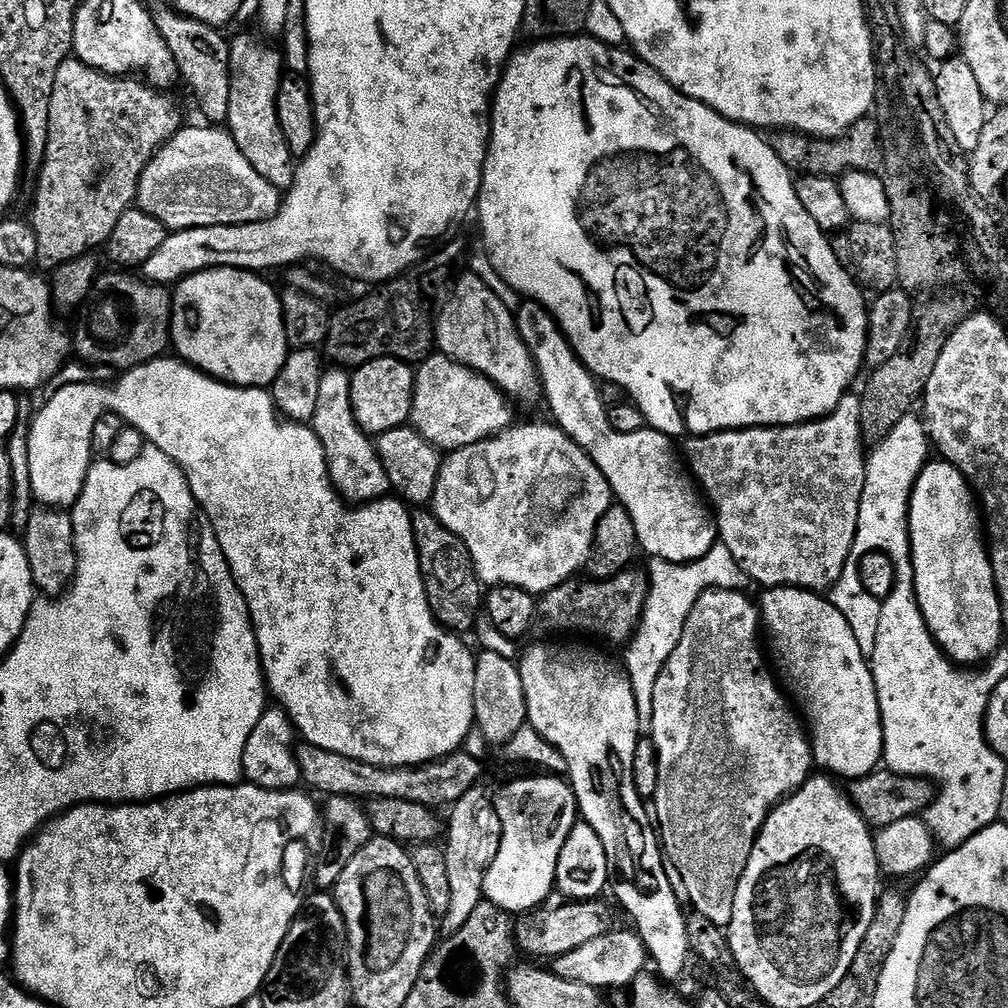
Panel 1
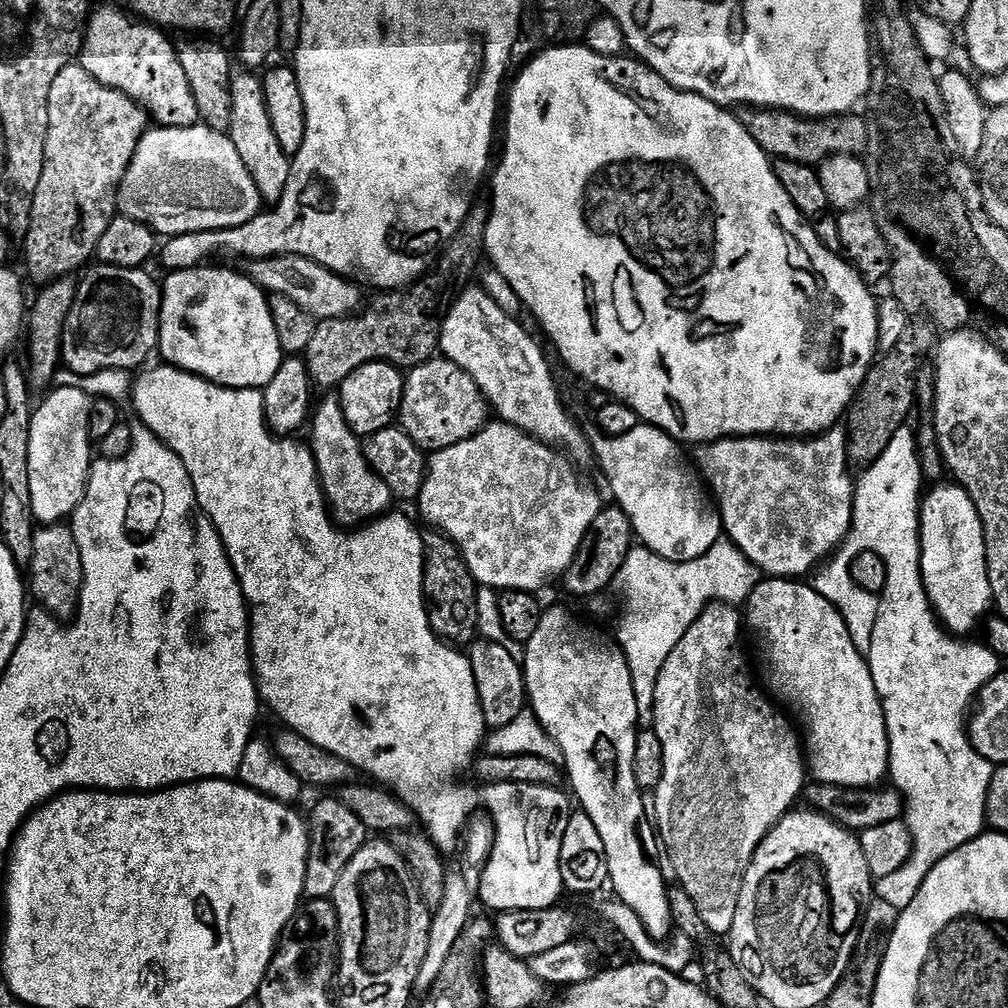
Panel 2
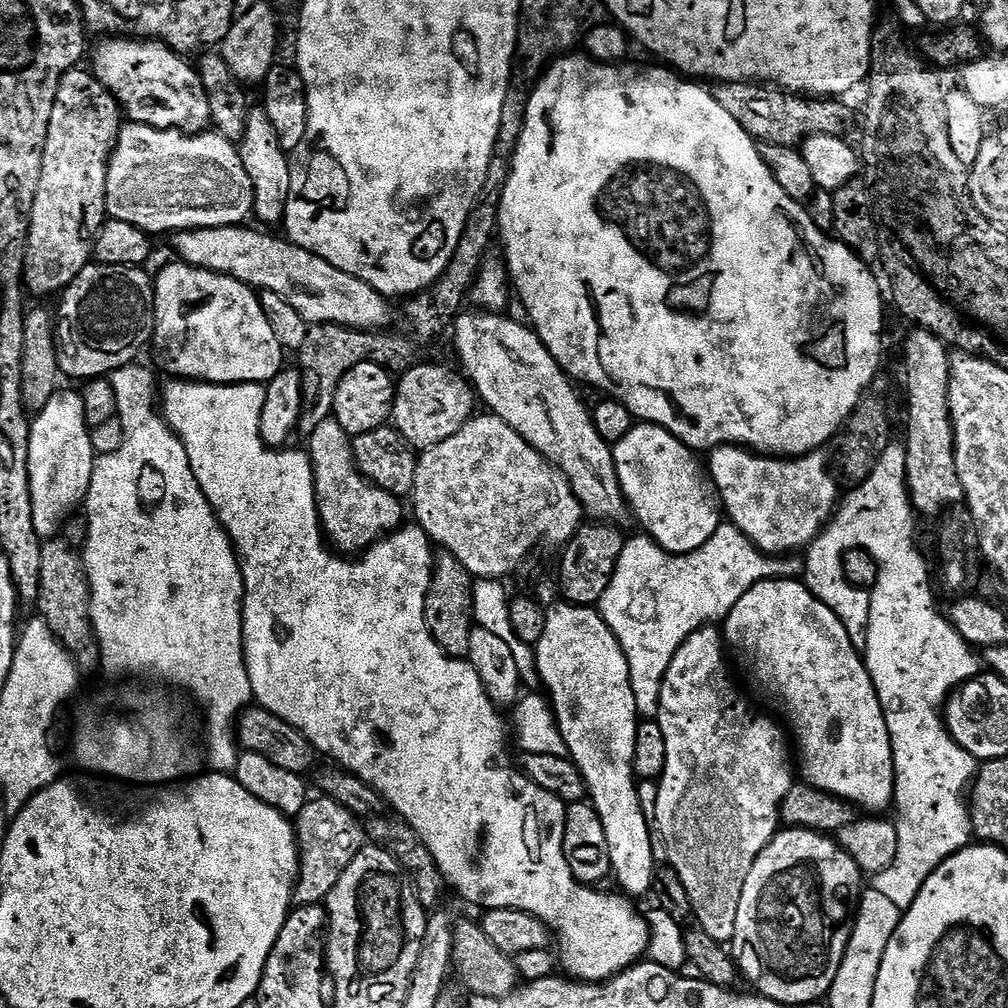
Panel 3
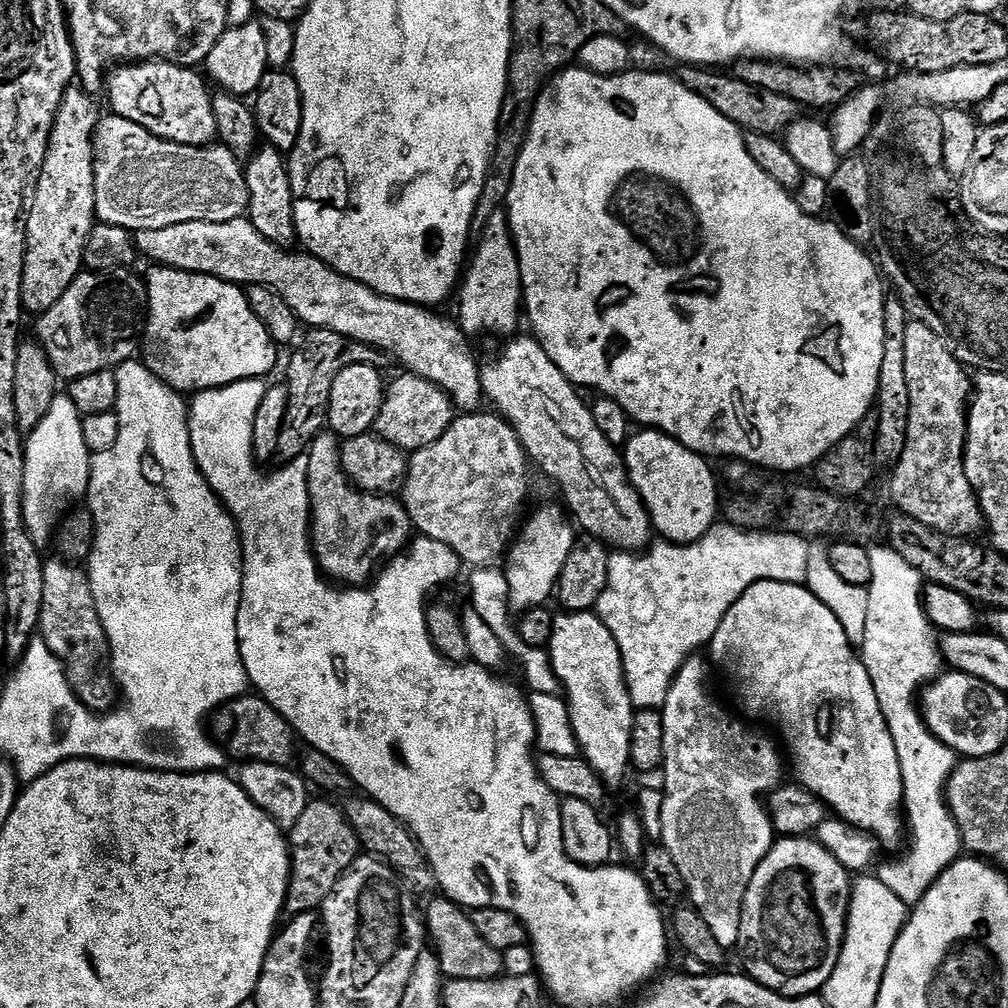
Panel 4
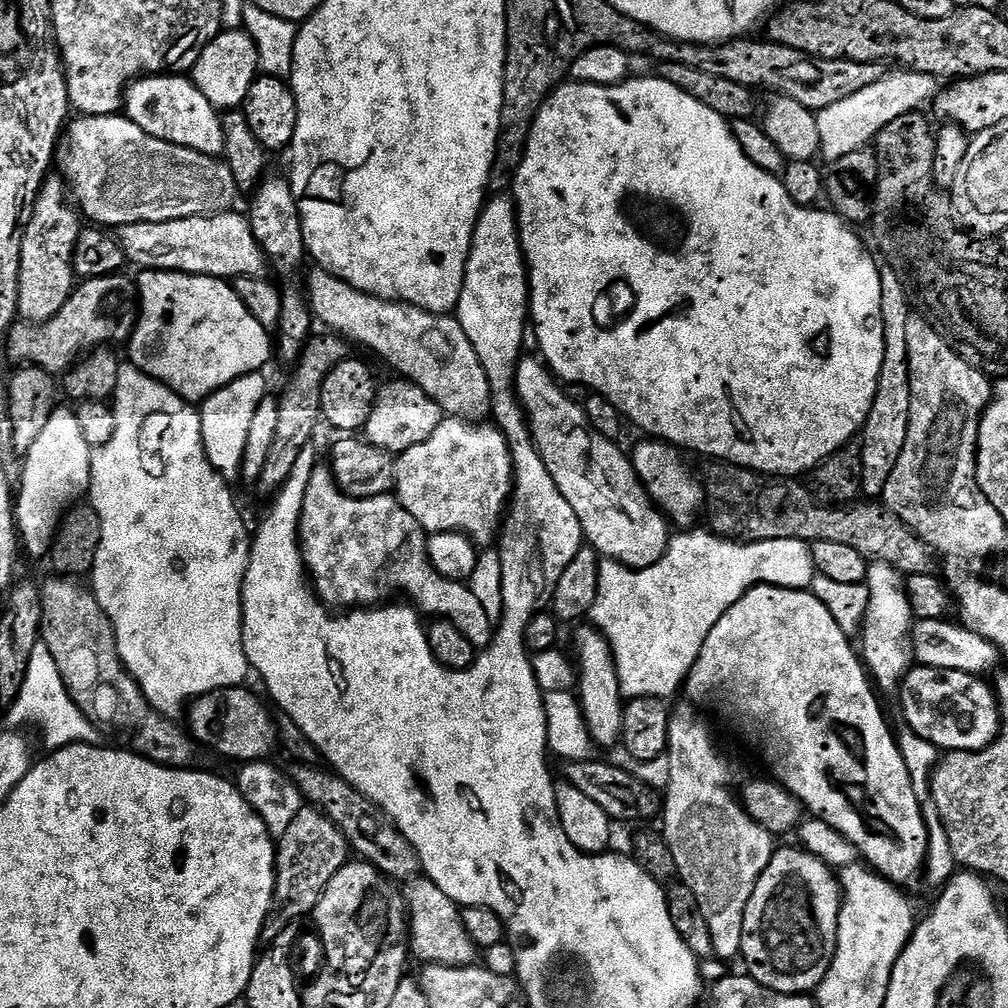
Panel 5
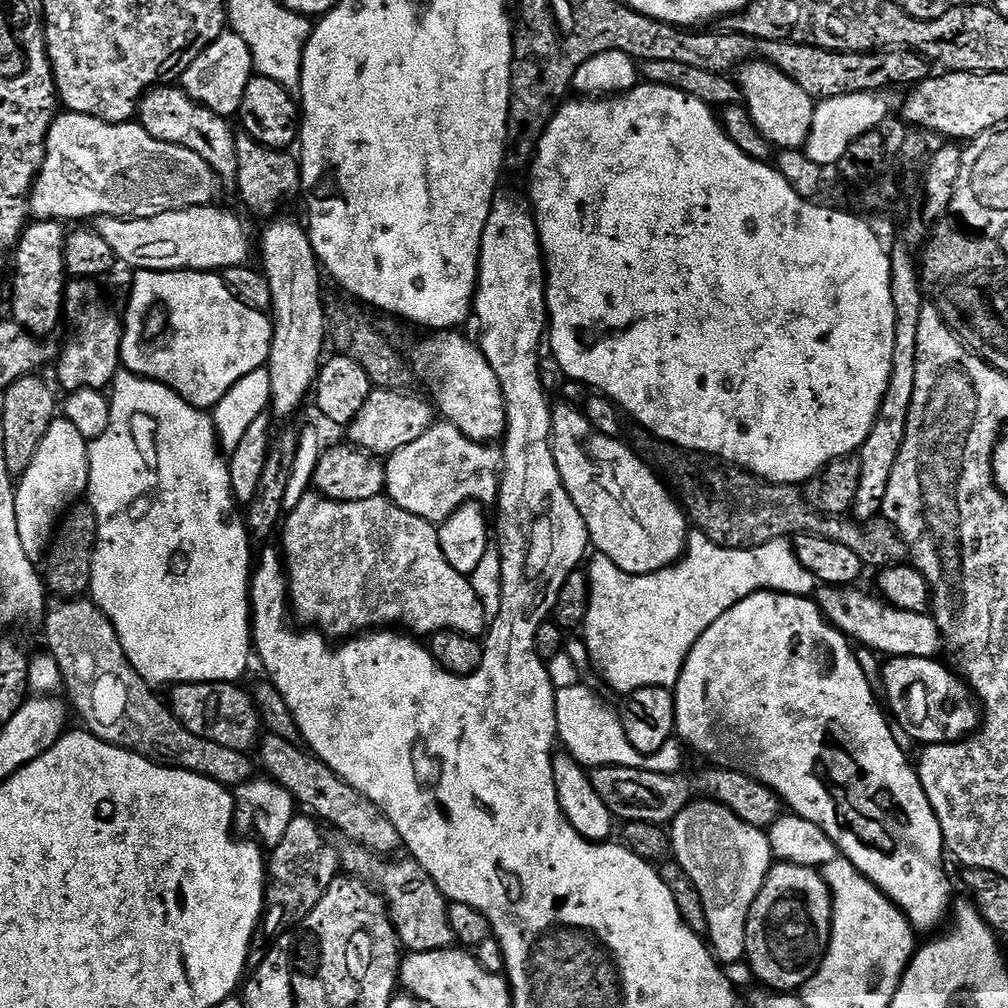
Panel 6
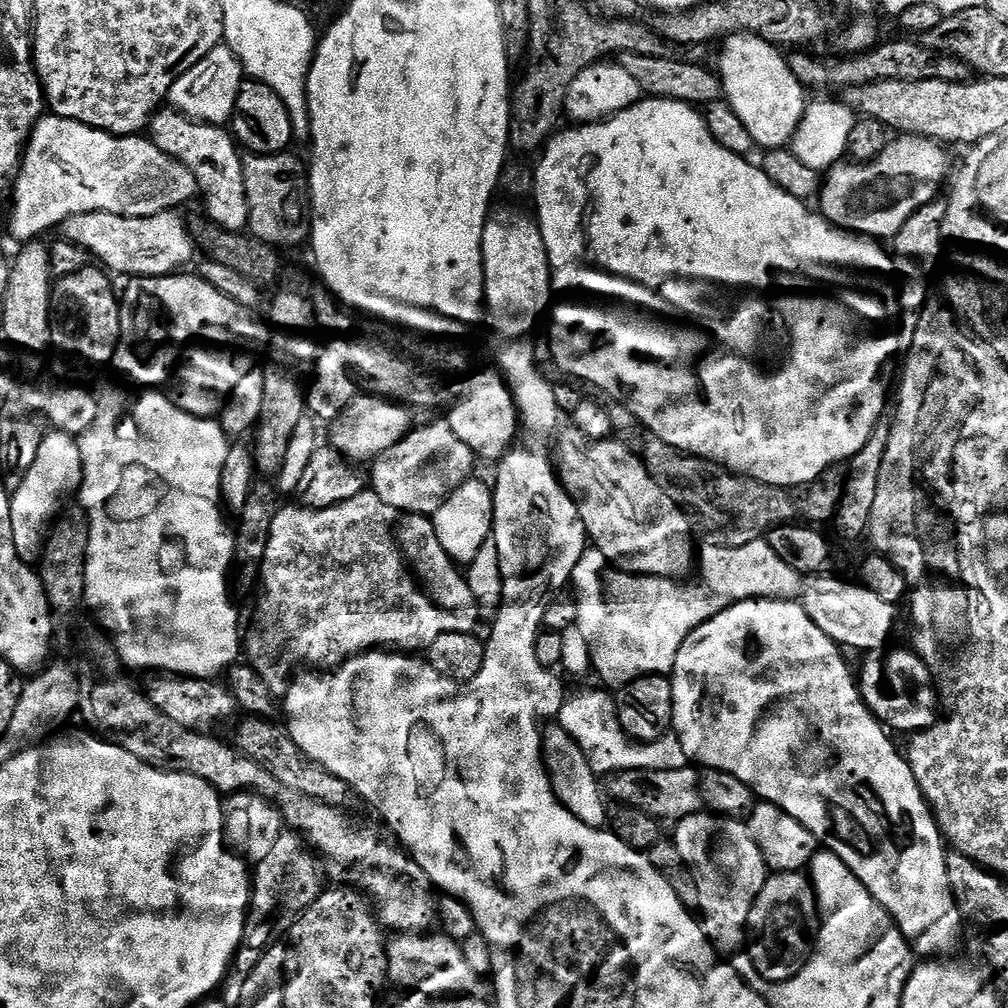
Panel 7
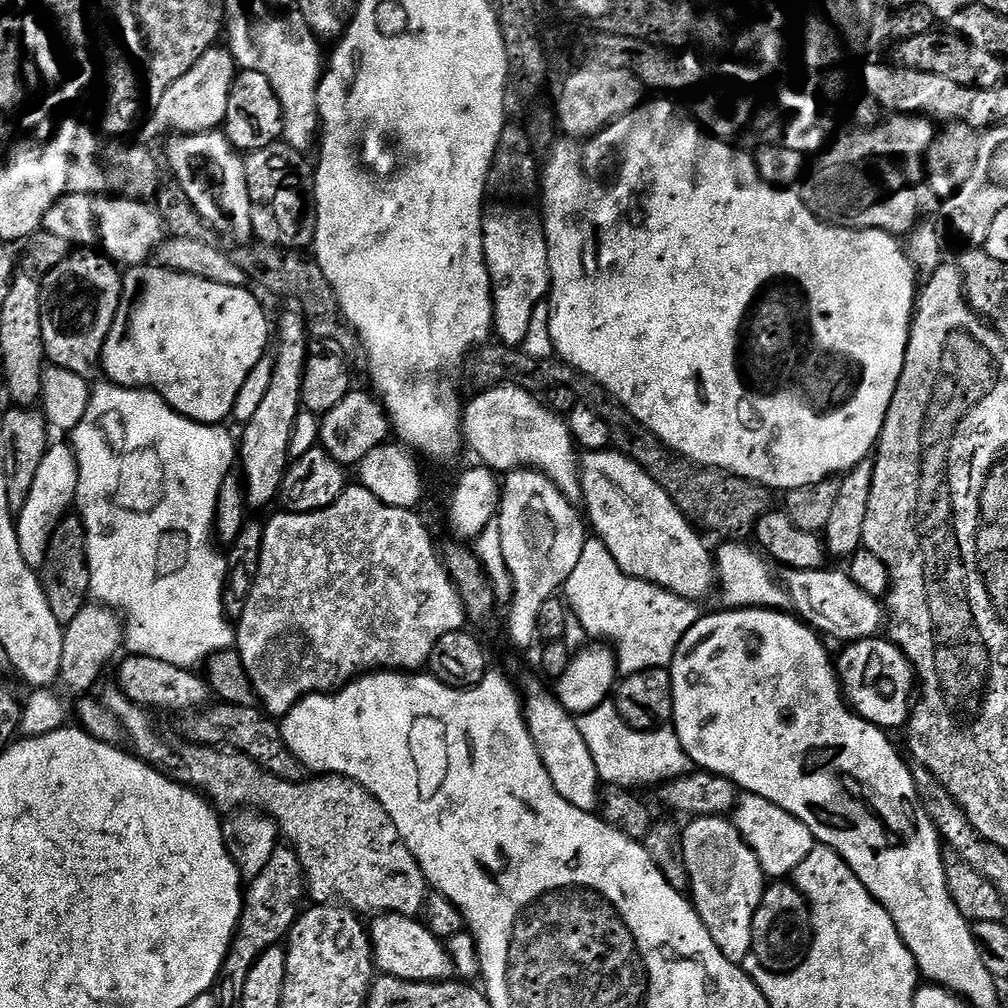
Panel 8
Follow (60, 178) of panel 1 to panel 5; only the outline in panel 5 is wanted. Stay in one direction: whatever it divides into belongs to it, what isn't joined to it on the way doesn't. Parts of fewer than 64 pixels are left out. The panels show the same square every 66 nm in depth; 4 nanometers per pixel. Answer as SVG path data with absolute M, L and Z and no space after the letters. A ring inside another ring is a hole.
M60 178L45 180L40 193L36 195L34 214L30 218L30 226L26 226L26 238L22 238L22 278L18 278L18 310L21 321L30 324L46 322L54 318L54 314L58 314L72 297L72 259L74 246L82 231L80 220L82 221L81 213L70 203L65 181Z

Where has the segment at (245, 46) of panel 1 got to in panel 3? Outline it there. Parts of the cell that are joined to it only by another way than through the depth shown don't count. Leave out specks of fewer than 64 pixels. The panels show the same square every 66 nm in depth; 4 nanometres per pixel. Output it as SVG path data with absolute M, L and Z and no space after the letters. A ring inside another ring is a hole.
M256 106L248 113L246 134L238 141L242 166L246 166L246 174L254 186L255 219L264 224L283 225L286 214L286 202L290 198L290 156L282 150L278 136L274 134L274 126L266 118L263 107Z

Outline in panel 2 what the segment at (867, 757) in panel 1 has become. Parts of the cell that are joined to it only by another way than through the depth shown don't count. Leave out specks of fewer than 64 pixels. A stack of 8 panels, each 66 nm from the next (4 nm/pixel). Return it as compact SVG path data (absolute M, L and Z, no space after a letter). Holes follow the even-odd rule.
M764 578L756 585L756 589L748 595L746 601L746 624L752 627L752 640L756 643L756 648L760 651L760 660L764 663L764 668L768 671L767 687L772 687L771 695L775 697L781 705L789 704L794 711L800 715L800 720L804 723L802 728L802 744L806 749L806 768L812 772L817 781L821 784L836 784L840 788L870 788L881 783L880 779L888 776L888 731L884 721L884 711L878 698L878 690L874 686L874 678L868 669L868 661L865 653L855 648L851 641L850 631L847 630L846 622L843 621L842 614L829 601L816 592L813 585L808 582L797 582L792 578Z

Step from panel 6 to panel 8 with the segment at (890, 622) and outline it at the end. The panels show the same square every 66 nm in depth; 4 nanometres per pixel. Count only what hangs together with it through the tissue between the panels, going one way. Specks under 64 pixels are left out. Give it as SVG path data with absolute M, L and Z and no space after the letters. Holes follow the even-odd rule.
M827 567L818 570L788 570L782 583L788 589L788 598L795 615L825 637L833 636L839 642L871 640L882 628L882 608L848 576L847 571L828 572ZM825 632L825 633L824 633ZM828 635L828 636L827 636Z

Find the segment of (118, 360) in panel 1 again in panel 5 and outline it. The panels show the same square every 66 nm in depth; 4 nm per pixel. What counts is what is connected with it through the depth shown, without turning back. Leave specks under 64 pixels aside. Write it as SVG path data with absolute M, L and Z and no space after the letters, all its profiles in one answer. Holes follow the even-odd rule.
M125 274L114 276L103 276L77 283L72 289L72 297L62 306L54 318L50 318L41 324L30 324L18 322L10 330L6 341L8 356L16 366L31 366L41 368L53 374L63 374L77 363L85 354L105 346L116 346L112 344L127 345L132 339L132 331L140 317L140 290L135 279L132 280Z

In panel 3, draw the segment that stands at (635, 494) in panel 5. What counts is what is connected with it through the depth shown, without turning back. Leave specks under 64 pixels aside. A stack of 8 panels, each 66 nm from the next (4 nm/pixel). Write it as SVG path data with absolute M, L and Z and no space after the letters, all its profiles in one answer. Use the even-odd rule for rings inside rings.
M483 310L471 311L465 311L454 321L456 352L460 355L459 367L482 401L483 407L485 404L488 407L485 409L491 415L502 418L502 422L506 422L510 430L526 438L526 442L530 442L530 446L534 446L538 454L542 454L549 464L560 469L560 473L570 482L580 507L593 521L624 526L624 523L630 520L630 509L620 489L612 448L598 434L589 405L584 405L576 393L577 385L568 373L560 369L550 350L546 350L540 337L527 323L524 325L516 320L507 320L507 315L504 314L489 314Z

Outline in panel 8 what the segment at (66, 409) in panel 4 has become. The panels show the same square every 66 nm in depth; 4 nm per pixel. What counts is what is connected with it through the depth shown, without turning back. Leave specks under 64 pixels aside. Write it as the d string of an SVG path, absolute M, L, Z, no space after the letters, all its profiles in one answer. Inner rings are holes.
M53 443L49 447L46 458L42 458L42 466L38 466L34 486L30 486L30 498L26 498L26 506L22 506L22 510L14 520L22 558L26 558L26 562L34 570L44 567L50 538L58 522L64 519L76 499L80 467L76 465L75 451L67 443L64 444Z

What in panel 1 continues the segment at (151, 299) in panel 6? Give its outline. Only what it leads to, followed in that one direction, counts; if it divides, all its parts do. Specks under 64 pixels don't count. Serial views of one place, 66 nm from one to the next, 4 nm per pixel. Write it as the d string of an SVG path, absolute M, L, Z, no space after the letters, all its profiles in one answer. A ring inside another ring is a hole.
M208 268L204 272L196 272L193 276L186 276L175 285L172 292L172 331L170 333L170 344L174 349L175 355L183 360L185 364L205 372L213 380L218 380L226 384L234 384L238 388L262 388L271 389L274 378L278 378L278 370L286 362L289 354L288 339L286 338L286 326L282 322L282 302L280 292L272 289L267 284L263 275L255 272L248 272L245 268Z

